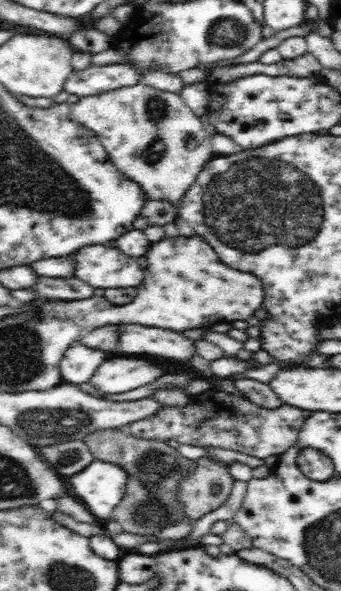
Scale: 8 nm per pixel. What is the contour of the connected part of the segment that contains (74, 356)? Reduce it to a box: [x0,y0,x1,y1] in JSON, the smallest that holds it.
[60,342,117,384]

